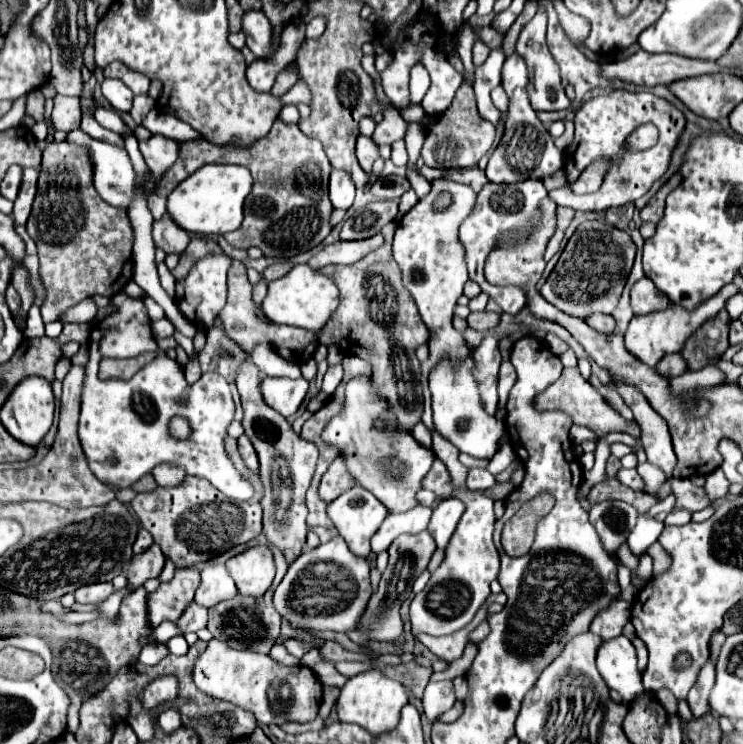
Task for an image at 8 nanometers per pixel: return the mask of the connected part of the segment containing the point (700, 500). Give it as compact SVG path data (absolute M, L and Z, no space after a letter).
M671 477L669 479L669 485L671 485L671 493L675 495L675 507L673 507L673 511L679 511L679 509L699 511L699 509L704 509L707 505L713 505L715 503L705 497L703 487L691 485L689 479Z

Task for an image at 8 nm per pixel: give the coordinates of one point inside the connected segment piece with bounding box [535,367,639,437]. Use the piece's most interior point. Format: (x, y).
(571, 393)

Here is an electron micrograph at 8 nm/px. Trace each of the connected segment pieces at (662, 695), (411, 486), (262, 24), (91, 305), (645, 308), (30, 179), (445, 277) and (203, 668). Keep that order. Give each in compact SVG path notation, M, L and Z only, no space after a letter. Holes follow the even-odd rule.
M667 689L657 691L657 699L659 699L659 703L663 703L663 707L665 707L665 711L669 715L677 711L677 699L675 699L675 695L671 691L667 691Z
M353 379L353 383L347 383L345 409L329 421L323 431L323 441L341 449L351 475L361 487L385 503L389 513L403 513L417 505L415 493L421 489L421 479L431 469L435 453L419 445L411 435L395 431L395 417L391 415L387 401L377 397L369 379ZM377 417L387 419L385 431L377 431L373 427Z
M249 11L243 17L243 31L249 37L249 49L255 53L257 59L265 59L267 53L273 49L273 25L269 23L267 15L261 11Z
M89 297L89 299L85 299L81 303L77 304L75 307L71 307L67 310L67 319L61 319L63 323L67 323L67 321L77 321L77 323L81 323L81 321L93 321L95 319L97 313L97 305L95 305L95 301Z
M647 277L639 279L633 287L631 287L631 307L633 313L651 313L657 309L663 309L669 305L669 297L663 295L655 283Z
M37 169L23 171L23 183L21 183L19 195L15 199L15 209L13 209L13 219L17 225L25 225L25 221L31 213L31 205L33 205L35 193L37 193L37 179L39 179Z
M439 177L431 183L431 193L403 215L399 221L399 227L393 237L393 257L401 267L403 285L413 295L419 315L423 317L425 325L433 331L431 343L429 343L429 359L421 363L421 384L428 386L431 371L443 361L455 361L461 363L467 359L469 349L461 333L457 333L451 325L453 309L457 305L457 299L463 295L463 285L467 283L467 261L465 261L465 247L459 241L459 225L471 215L477 203L477 193L467 183L451 181L449 177ZM439 193L451 193L453 205L443 213L433 213L431 205L437 199Z
M211 639L205 653L195 661L193 683L199 691L249 709L263 725L283 725L287 721L313 721L321 703L321 683L309 667L283 667L269 655L255 655L253 651L235 651L227 643Z

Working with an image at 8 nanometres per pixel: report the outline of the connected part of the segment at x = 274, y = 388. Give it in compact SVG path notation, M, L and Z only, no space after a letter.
M265 377L263 379L263 399L269 407L279 411L283 417L295 415L307 395L307 381L301 379L283 379L283 377Z

